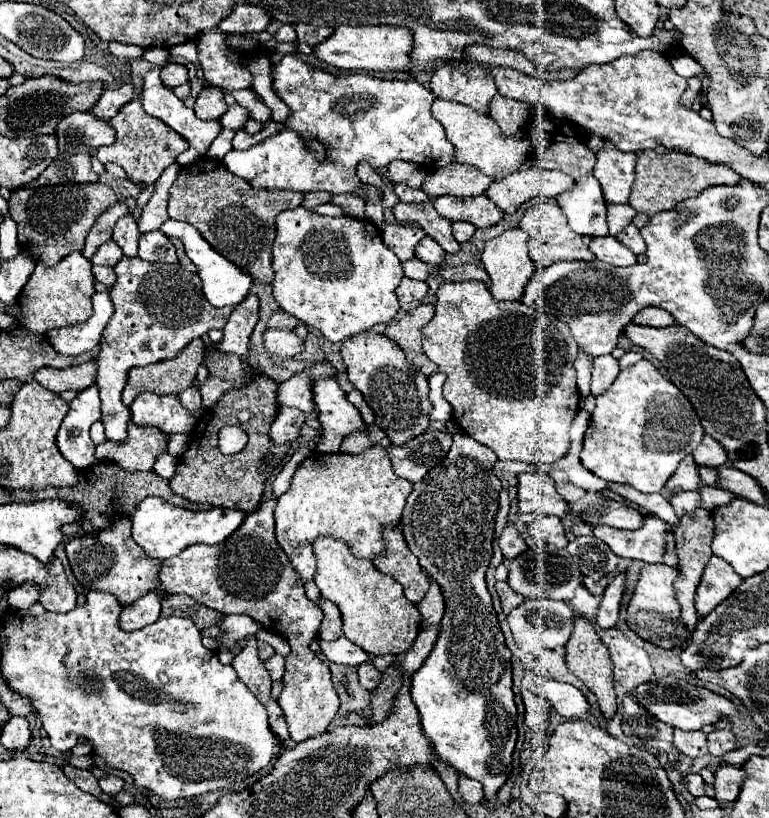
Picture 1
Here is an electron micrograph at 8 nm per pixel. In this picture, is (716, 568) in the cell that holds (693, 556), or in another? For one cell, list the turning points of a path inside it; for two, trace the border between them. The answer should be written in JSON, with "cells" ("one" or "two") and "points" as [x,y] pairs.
{"cells":"two","points":[[699,619],[694,602],[696,588],[698,587],[704,568],[706,567],[706,564],[708,564],[708,560],[710,560],[710,558],[713,555]]}

